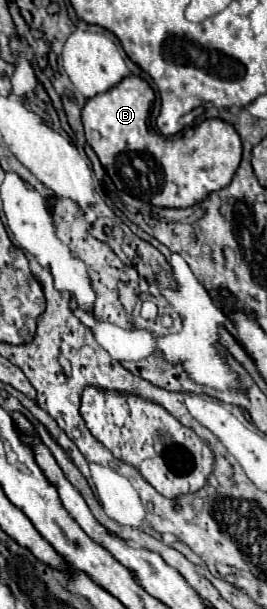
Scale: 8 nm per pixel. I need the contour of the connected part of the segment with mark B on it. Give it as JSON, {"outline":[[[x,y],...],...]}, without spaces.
{"outline":[[[127,77],[111,91],[99,93],[91,97],[81,113],[85,139],[97,153],[103,169],[115,183],[115,187],[139,201],[145,201],[155,207],[193,207],[203,201],[209,193],[227,187],[235,175],[235,169],[242,159],[242,142],[237,131],[225,123],[223,119],[207,119],[193,130],[192,137],[174,136],[172,139],[152,131],[147,125],[147,111],[151,109],[155,95],[153,89],[139,77]]]}

